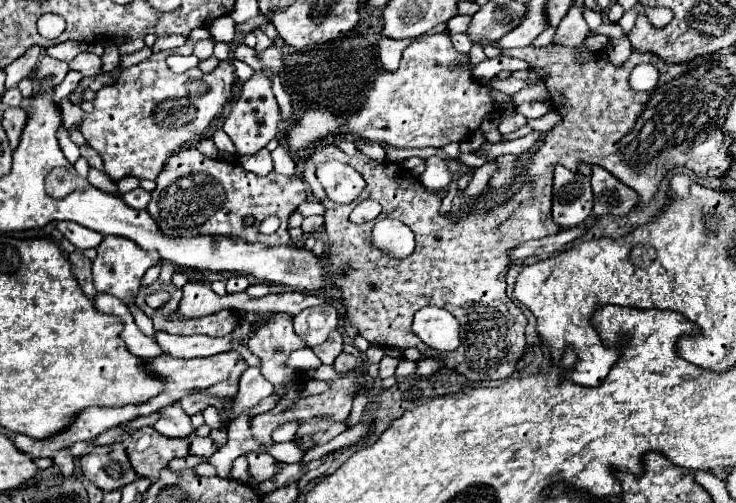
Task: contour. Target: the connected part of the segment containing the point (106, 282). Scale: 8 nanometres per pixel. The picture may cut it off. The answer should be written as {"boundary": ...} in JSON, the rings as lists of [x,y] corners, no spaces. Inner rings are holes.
{"boundary":[[[105,237],[101,241],[101,245],[97,247],[97,257],[93,259],[93,281],[95,281],[95,289],[99,293],[109,293],[119,297],[123,303],[135,301],[135,295],[141,287],[141,277],[143,273],[155,265],[159,261],[157,251],[143,251],[141,247],[133,245],[133,241],[125,239],[125,237]]]}

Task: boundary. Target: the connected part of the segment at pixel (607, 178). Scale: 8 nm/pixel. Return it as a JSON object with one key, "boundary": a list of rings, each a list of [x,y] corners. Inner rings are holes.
{"boundary":[[[591,167],[591,169],[593,169],[591,187],[595,195],[593,215],[621,217],[627,215],[639,203],[639,195],[627,185],[623,185],[619,179],[609,175],[609,171],[601,167]]]}

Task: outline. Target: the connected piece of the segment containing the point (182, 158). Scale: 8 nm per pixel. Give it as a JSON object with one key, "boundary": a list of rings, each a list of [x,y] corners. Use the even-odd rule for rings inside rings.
{"boundary":[[[189,147],[173,153],[167,159],[161,175],[157,177],[157,189],[151,195],[153,199],[147,205],[147,211],[165,235],[235,235],[249,243],[273,247],[291,241],[287,221],[301,201],[307,199],[307,185],[299,175],[285,177],[273,171],[265,177],[259,177],[245,171],[239,161],[225,161],[221,157],[209,159],[195,147]],[[245,215],[253,215],[255,225],[245,227]],[[267,215],[277,215],[281,219],[281,227],[273,235],[259,233],[259,223]]]}

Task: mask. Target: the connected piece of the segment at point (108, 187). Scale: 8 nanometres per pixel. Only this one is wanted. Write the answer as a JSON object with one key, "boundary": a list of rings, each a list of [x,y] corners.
{"boundary":[[[89,169],[89,183],[93,185],[93,187],[97,187],[97,189],[103,189],[103,191],[107,191],[107,193],[117,193],[117,183],[115,181],[111,181],[103,171],[99,171],[99,169]]]}

